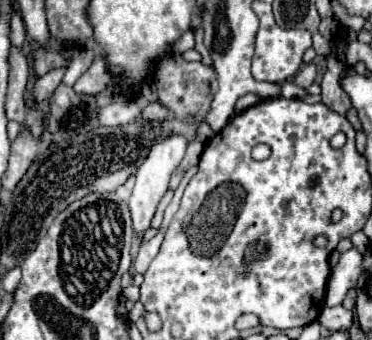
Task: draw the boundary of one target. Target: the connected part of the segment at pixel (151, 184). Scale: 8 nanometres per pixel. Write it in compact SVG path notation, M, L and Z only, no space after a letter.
M169 131L161 141L151 145L145 161L137 169L137 183L133 187L129 209L131 209L131 217L133 217L133 229L139 233L139 237L143 237L143 231L149 229L155 207L157 207L159 199L165 195L167 185L169 185L169 177L175 171L175 167L181 163L183 155L185 155L185 149L187 149L187 139L183 135L179 135L179 133Z

